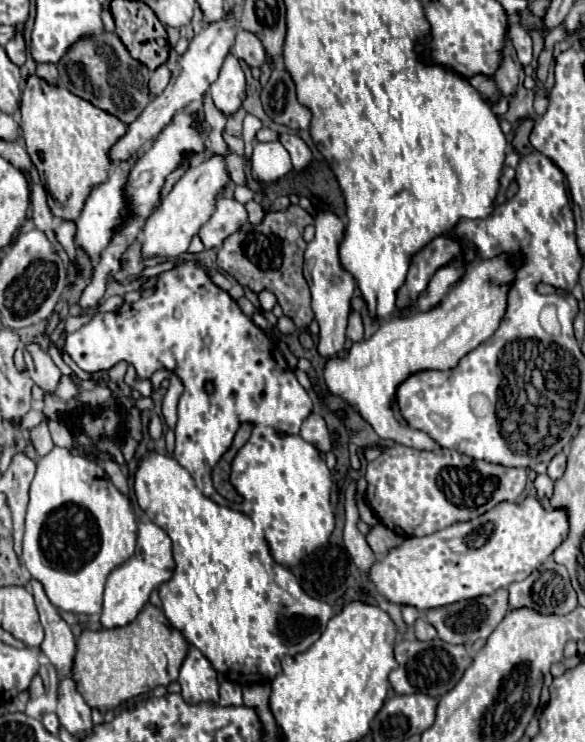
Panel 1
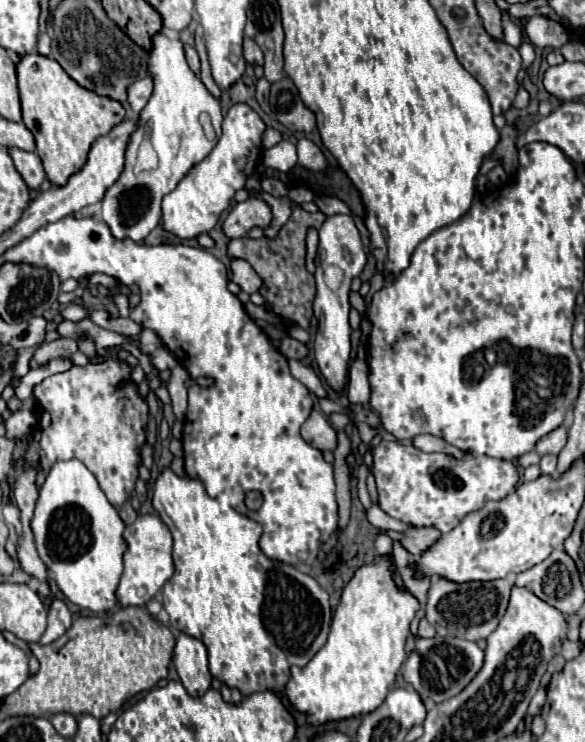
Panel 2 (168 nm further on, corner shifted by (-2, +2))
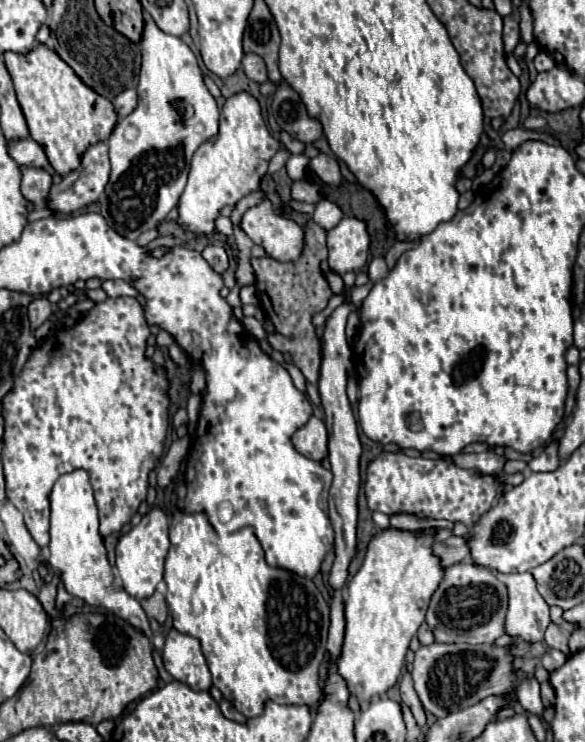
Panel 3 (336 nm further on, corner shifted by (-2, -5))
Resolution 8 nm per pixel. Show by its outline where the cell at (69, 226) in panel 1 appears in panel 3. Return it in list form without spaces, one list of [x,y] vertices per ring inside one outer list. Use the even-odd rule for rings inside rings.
[[[106,280],[101,287],[111,298],[118,296],[136,297],[139,295],[139,292],[134,287],[123,280]]]

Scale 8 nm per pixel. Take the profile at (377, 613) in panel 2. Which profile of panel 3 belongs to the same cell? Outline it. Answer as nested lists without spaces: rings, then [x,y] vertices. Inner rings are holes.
[[[392,526],[380,530],[370,540],[366,558],[348,584],[346,636],[336,668],[360,702],[384,694],[398,682],[410,640],[424,622],[428,602],[444,576],[440,558],[432,552],[436,532],[434,528],[410,532]]]

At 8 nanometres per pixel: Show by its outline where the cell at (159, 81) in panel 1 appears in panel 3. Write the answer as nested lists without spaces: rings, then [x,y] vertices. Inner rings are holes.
[[[124,90],[122,94],[116,96],[114,100],[114,110],[118,114],[118,118],[126,118],[134,106],[138,104],[138,96],[136,96],[136,90]]]

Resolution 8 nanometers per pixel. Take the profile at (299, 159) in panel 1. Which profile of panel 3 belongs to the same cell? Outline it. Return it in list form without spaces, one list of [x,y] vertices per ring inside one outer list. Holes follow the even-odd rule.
[[[318,154],[316,158],[310,160],[310,168],[320,176],[322,182],[338,186],[342,182],[342,174],[340,174],[340,166],[336,162],[336,158],[326,156],[326,154]]]

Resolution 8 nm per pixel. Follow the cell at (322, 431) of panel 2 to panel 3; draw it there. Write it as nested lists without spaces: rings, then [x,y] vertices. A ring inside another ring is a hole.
[[[312,416],[302,428],[292,434],[294,448],[310,460],[322,460],[328,456],[328,432],[320,418]]]

